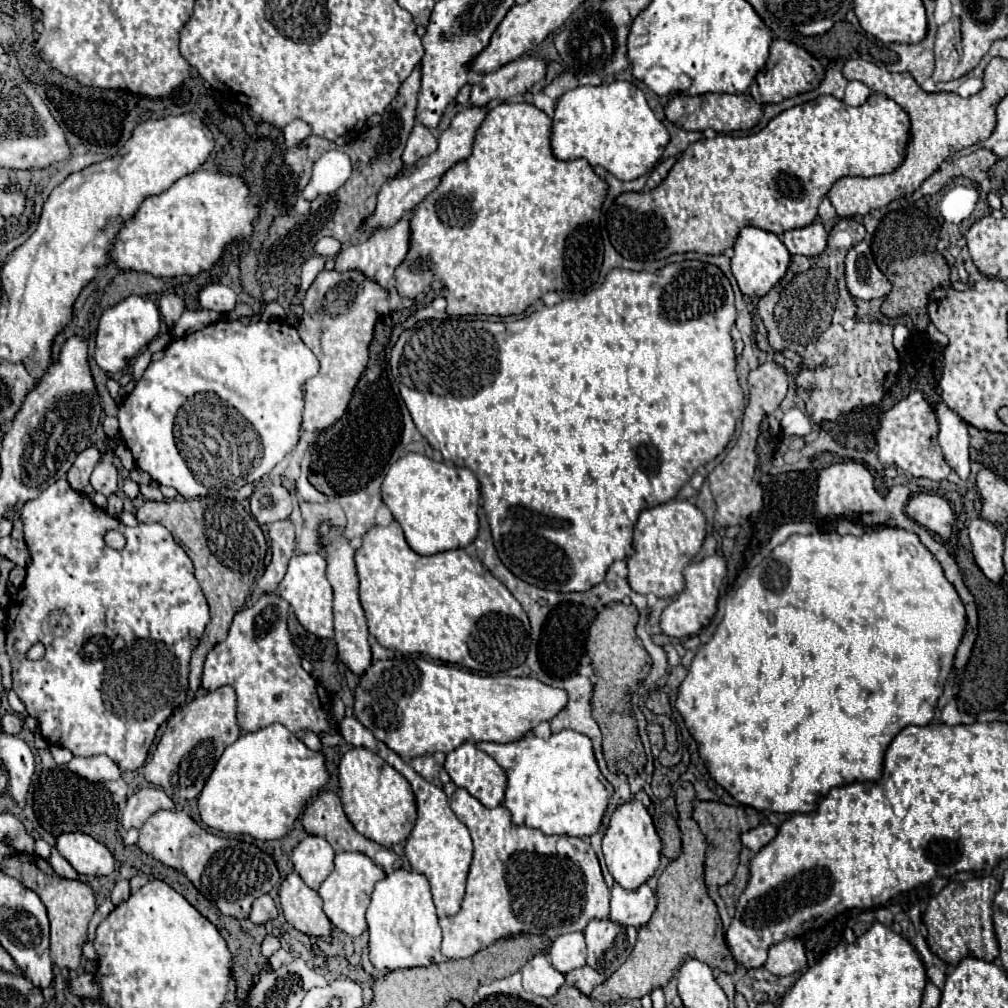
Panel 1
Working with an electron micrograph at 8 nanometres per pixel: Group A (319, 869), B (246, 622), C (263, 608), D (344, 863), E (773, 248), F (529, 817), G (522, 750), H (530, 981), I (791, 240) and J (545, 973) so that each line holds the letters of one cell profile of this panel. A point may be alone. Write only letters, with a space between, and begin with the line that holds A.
A
B C
D
E
F G
H J
I

